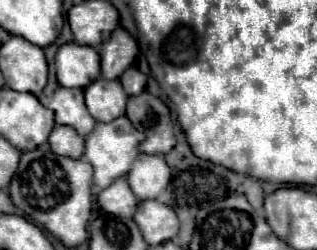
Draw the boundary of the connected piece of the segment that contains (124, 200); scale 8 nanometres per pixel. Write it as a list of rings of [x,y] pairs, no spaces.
[[[125,178],[115,180],[109,188],[105,188],[99,196],[97,196],[99,206],[113,216],[127,216],[131,218],[133,212],[137,210],[137,198],[133,196],[129,184]]]

